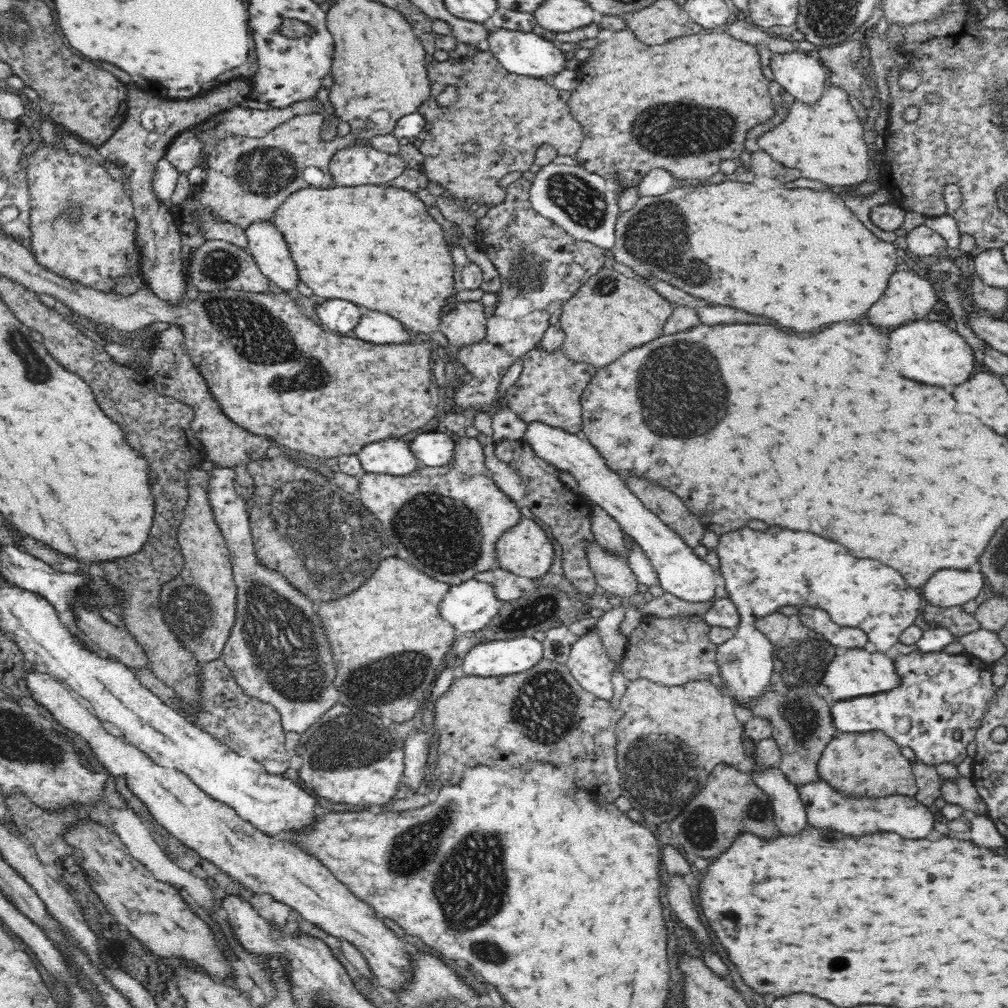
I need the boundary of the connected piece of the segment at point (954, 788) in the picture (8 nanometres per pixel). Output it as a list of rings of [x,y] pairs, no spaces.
[[[958,775],[955,780],[945,780],[940,784],[940,795],[947,803],[959,804],[964,810],[988,817],[986,803],[975,788],[972,778]]]

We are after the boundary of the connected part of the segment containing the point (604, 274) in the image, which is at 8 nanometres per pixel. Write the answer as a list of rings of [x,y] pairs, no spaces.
[[[602,267],[562,306],[559,317],[565,332],[561,350],[574,362],[594,366],[612,364],[624,352],[634,350],[664,334],[664,324],[675,304],[662,297],[639,278],[630,279],[613,268]]]

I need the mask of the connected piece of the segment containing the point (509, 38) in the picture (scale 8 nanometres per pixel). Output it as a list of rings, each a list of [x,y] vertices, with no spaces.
[[[492,28],[489,35],[486,47],[509,72],[524,77],[544,79],[552,83],[553,77],[564,70],[566,62],[564,53],[559,50],[559,44],[554,41],[545,40],[541,36],[532,33],[532,31],[526,33],[504,28]]]

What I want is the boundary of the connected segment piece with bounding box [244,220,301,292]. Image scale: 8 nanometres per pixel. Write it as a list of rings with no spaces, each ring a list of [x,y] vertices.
[[[273,221],[252,222],[244,233],[248,252],[270,282],[283,292],[296,289],[298,281],[301,281],[297,266],[292,262],[288,245],[284,244],[284,237],[280,236],[280,230],[276,229]]]

